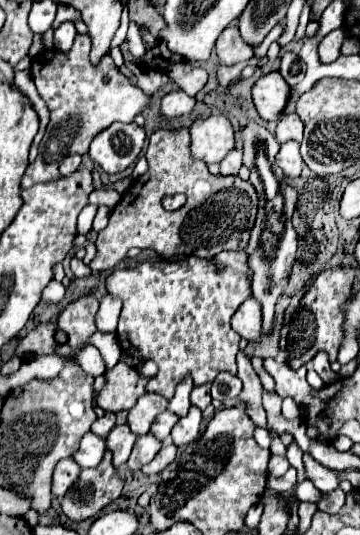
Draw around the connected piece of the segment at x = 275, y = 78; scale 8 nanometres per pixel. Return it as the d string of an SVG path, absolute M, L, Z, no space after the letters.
M268 72L258 78L252 88L252 100L258 116L266 122L278 120L290 98L290 86L280 72Z

